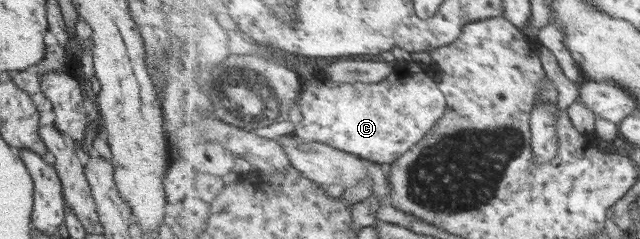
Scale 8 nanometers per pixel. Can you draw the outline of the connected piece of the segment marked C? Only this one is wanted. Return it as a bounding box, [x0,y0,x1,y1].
[293,72,448,168]

